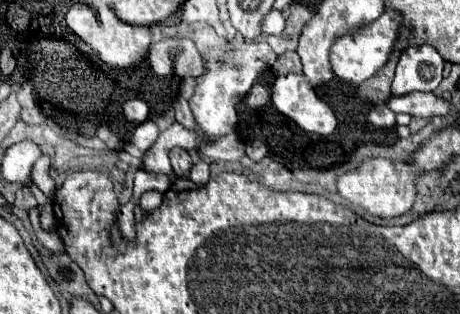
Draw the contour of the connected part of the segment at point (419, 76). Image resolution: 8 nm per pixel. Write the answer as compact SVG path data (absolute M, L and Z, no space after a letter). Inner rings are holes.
M432 45L404 49L396 65L392 95L406 95L412 91L434 91L442 81L442 69L444 59Z

